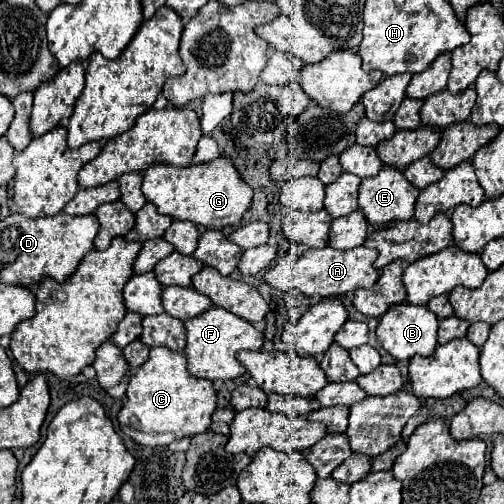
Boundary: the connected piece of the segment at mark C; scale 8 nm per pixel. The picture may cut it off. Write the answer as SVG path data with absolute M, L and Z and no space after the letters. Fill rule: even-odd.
M151 348L149 360L129 378L127 402L119 412L121 430L139 444L167 446L177 438L207 432L217 408L217 392L211 380L189 376L183 352Z

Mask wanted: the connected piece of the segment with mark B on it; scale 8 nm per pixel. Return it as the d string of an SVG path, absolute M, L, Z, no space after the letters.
M399 304L393 306L389 312L385 312L385 316L379 318L379 326L377 326L377 340L379 344L397 360L403 358L411 358L415 354L421 356L429 356L435 346L437 346L437 334L435 334L435 326L439 326L439 320L433 316L433 312L429 312L427 306L413 306L413 304Z

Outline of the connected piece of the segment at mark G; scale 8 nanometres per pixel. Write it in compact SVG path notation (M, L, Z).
M219 156L209 164L191 164L185 168L153 164L143 172L143 194L161 214L175 220L189 220L197 226L223 230L227 226L239 226L243 212L251 206L253 188L243 182L231 158Z

